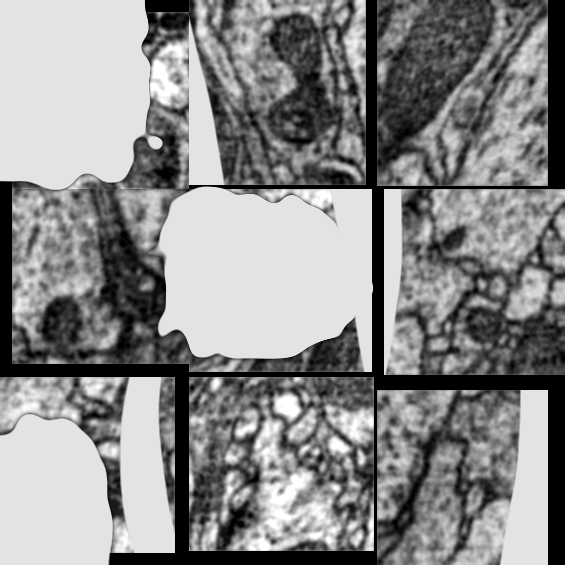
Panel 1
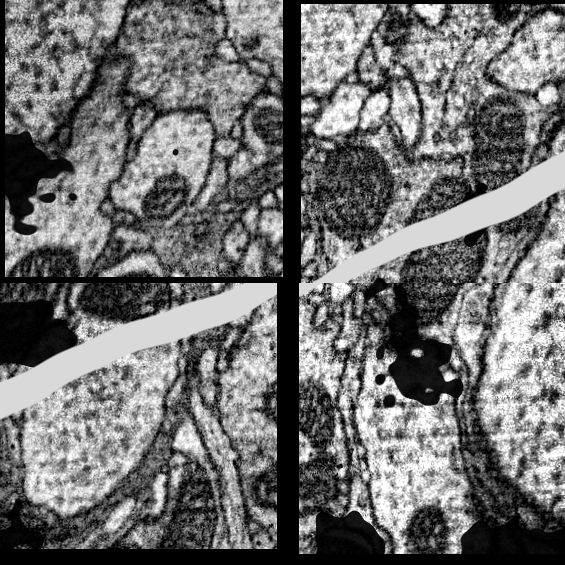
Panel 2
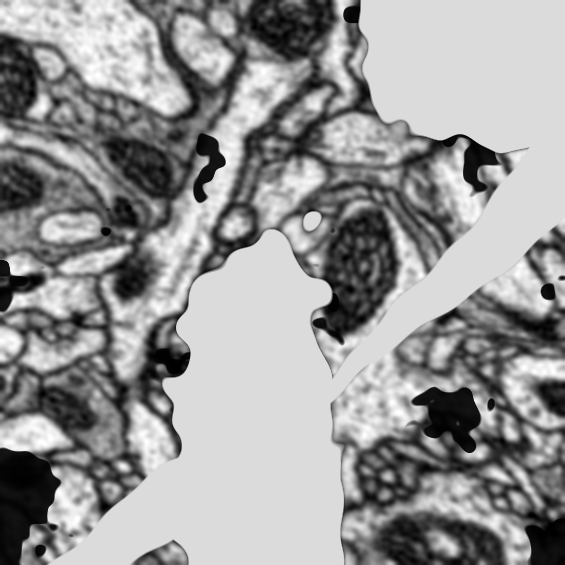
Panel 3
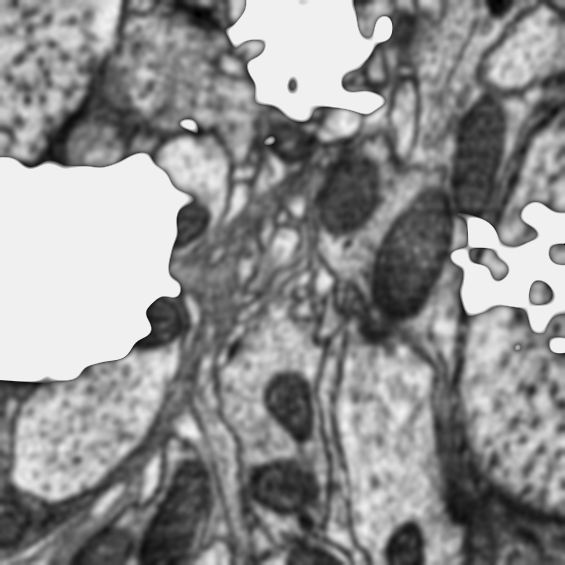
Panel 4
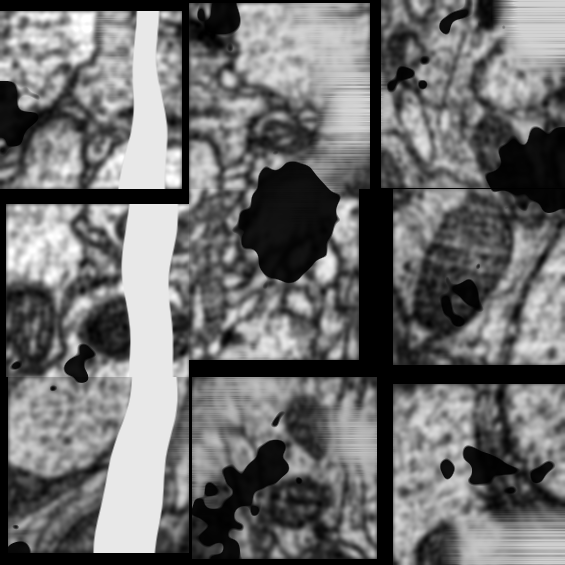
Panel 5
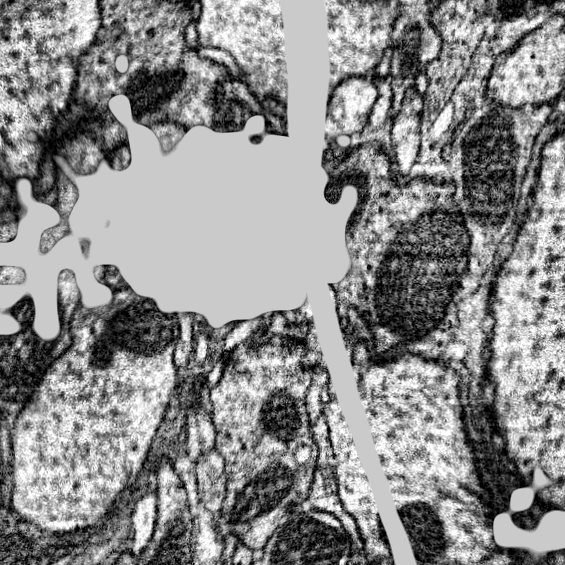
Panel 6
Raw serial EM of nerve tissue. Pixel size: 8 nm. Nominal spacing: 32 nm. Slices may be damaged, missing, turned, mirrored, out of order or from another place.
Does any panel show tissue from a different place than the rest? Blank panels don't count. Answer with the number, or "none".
3

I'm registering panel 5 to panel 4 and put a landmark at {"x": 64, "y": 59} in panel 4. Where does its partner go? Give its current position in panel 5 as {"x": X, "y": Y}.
{"x": 40, "y": 61}

